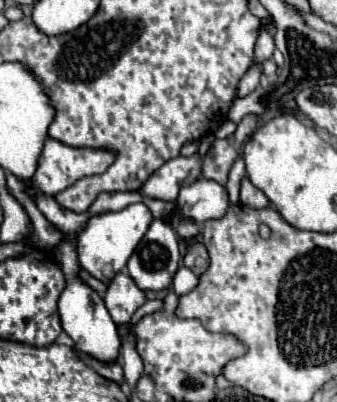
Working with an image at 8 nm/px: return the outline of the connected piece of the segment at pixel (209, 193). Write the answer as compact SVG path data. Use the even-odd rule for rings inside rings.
M198 179L192 185L180 189L176 207L186 219L204 223L216 217L224 217L230 203L224 185L208 179Z

